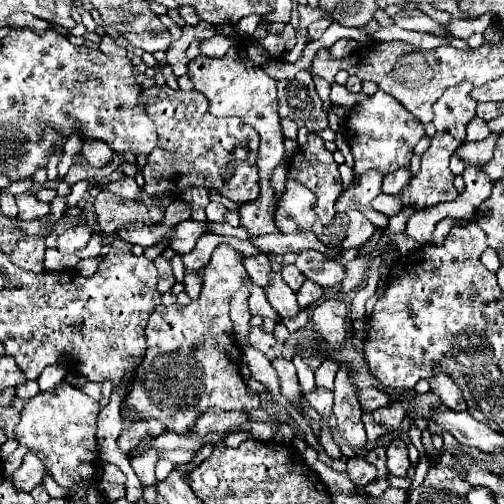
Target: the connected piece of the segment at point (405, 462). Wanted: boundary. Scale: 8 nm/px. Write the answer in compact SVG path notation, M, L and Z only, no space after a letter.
M393 441L387 449L387 467L389 473L395 477L407 477L407 469L411 467L407 445L403 441Z

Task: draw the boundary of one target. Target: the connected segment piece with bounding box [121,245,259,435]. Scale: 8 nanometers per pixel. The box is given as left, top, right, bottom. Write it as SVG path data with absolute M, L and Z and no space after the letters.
M219 245L205 267L199 299L186 306L160 305L151 313L145 329L149 353L133 377L131 393L121 413L125 427L139 419L159 419L167 431L185 435L185 429L211 407L225 411L259 407L259 395L249 393L247 381L239 373L241 351L235 345L229 319L231 295L245 281L249 277L239 253L233 253L229 245Z

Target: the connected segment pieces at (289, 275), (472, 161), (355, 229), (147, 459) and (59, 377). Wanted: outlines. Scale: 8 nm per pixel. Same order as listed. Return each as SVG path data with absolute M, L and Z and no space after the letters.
M287 265L283 271L281 271L281 277L287 281L287 285L291 287L293 293L297 293L297 289L303 285L305 281L305 275L295 267L295 265Z
M489 135L483 141L475 143L463 143L461 147L455 149L455 155L465 163L465 165L483 165L493 157L493 147L495 147L497 135Z
M347 209L347 217L349 217L349 227L347 227L345 239L341 241L341 249L361 247L373 237L375 225L357 209Z
M149 449L143 455L137 455L137 457L131 459L131 465L133 465L135 473L139 475L143 487L147 487L155 481L155 463L159 461L161 453L163 451L159 451L159 449Z
M49 365L45 367L45 371L41 373L39 377L39 387L41 391L47 391L47 389L53 389L53 385L57 385L59 381L63 381L67 375L67 369L63 365Z

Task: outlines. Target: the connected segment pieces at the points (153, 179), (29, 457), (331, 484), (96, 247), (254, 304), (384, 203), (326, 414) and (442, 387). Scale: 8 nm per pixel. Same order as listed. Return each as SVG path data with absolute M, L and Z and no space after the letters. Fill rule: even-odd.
M153 85L139 97L141 105L157 125L159 143L143 167L145 187L137 201L149 211L153 225L161 225L165 209L155 203L159 195L175 197L189 187L211 187L231 201L255 201L259 197L259 133L239 117L216 117L209 113L209 101L199 91L173 91L171 87ZM235 149L245 149L247 157L237 163Z
M27 453L21 469L17 469L17 473L13 473L11 483L15 485L15 489L29 493L35 485L39 485L43 481L43 473L45 473L45 467L41 465L41 461L37 461L37 455Z
M317 461L313 465L313 471L327 483L329 489L333 489L333 493L343 493L343 495L357 495L357 489L353 485L353 481L349 479L349 475L343 471L343 473L337 473L333 471L329 465Z
M93 233L87 247L76 251L79 259L96 258L99 256L101 248L103 246L103 239L100 234Z
M253 285L251 289L251 297L249 297L249 307L251 307L251 315L259 315L259 317L269 317L273 321L277 321L277 311L267 303L267 297L265 297L265 291L263 289L257 289Z
M381 193L372 201L371 207L390 218L398 213L398 198L396 195Z
M315 387L311 393L305 393L303 397L313 409L317 409L323 415L323 423L327 423L327 419L331 417L331 409L333 409L333 391Z
M437 373L437 377L433 377L433 381L429 381L429 383L431 383L431 393L439 395L441 401L449 409L453 409L453 411L467 411L467 403L465 403L465 399L461 395L461 389L453 383L451 377L443 377L443 375Z

